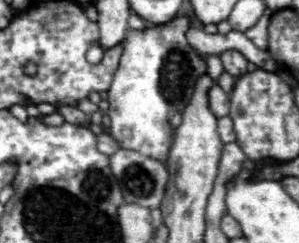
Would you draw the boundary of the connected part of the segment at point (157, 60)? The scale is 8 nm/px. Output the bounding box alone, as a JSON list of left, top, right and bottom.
[108,16,208,160]

